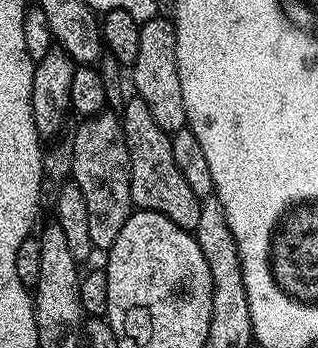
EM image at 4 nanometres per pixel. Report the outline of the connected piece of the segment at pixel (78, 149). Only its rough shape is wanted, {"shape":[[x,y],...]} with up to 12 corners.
{"shape":[[115,111],[73,135],[71,179],[107,250],[134,211],[130,154]]}

